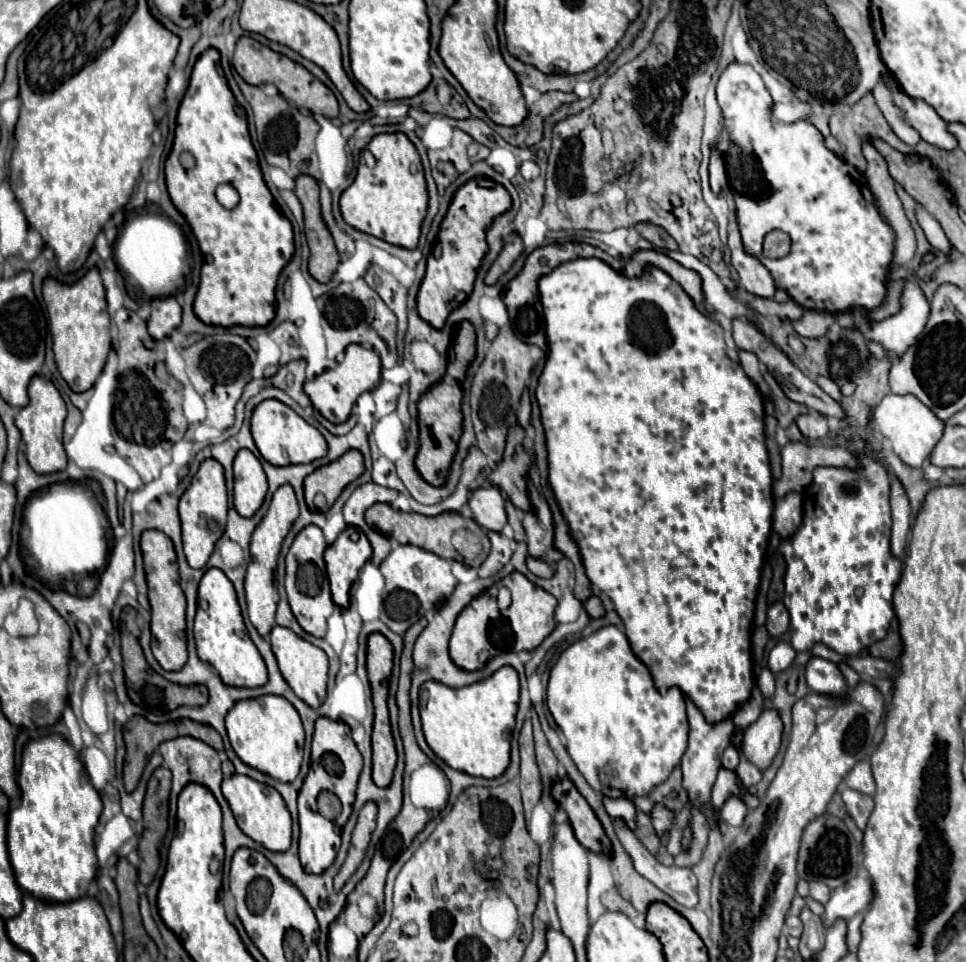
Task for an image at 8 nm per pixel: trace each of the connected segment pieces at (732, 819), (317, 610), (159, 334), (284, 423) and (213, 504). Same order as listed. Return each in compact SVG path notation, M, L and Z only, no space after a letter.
M729 796L727 798L727 802L723 804L723 808L721 808L721 818L727 822L727 824L731 824L731 826L741 826L743 824L743 820L745 820L745 816L747 816L747 804L745 804L745 800L743 798L739 798L739 796Z
M307 526L297 534L297 538L287 554L287 576L285 576L285 590L289 596L289 606L293 610L293 616L297 618L299 626L315 638L325 636L327 618L331 616L331 612L335 608L335 604L331 600L331 592L329 592L329 582L325 576L325 562L323 562L323 552L327 548L327 542L325 542L323 534L319 534L319 532L321 530L317 526Z
M173 296L151 302L151 318L147 320L147 328L155 340L167 338L179 324L181 324L181 306Z
M263 400L253 410L251 432L253 432L253 440L255 440L261 456L273 466L311 464L313 460L319 460L321 456L325 456L325 452L327 452L327 442L325 442L323 434L315 426L307 424L289 406L277 402L277 400Z
M205 460L199 472L193 476L191 486L185 490L179 502L182 543L185 556L191 568L205 568L215 542L223 536L227 524L227 490L225 490L224 469L217 460Z

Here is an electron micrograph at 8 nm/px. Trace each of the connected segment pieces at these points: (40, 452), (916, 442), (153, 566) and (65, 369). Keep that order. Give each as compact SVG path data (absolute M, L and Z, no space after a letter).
M35 376L29 384L29 404L17 410L15 424L21 430L25 442L25 456L31 468L39 474L51 474L63 470L67 466L67 454L63 450L63 422L67 416L67 406L55 388L53 382L45 380L43 376Z
M897 394L885 396L875 410L875 422L881 434L893 444L895 454L905 464L915 468L923 468L927 464L927 458L933 446L943 434L943 422L927 406L923 406L915 396L897 396Z
M145 530L141 536L141 550L145 560L145 574L149 584L151 650L163 670L181 670L187 660L186 598L179 588L177 556L173 542L159 530Z
M93 266L83 278L79 278L71 286L53 278L45 278L43 300L47 302L57 368L75 392L85 392L99 378L111 348L105 288L97 266Z

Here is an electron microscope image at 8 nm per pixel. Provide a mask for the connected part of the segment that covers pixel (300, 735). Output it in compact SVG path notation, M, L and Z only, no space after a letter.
M261 696L237 702L225 718L225 727L229 742L241 762L279 782L293 782L297 778L303 762L305 730L289 700L283 696Z

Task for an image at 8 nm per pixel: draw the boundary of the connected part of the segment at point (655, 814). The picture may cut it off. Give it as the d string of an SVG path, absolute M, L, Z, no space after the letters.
M655 806L651 812L651 818L653 818L651 822L653 822L657 834L663 834L665 830L669 830L673 826L673 814L669 810L665 810L663 806Z

